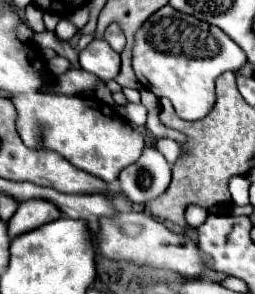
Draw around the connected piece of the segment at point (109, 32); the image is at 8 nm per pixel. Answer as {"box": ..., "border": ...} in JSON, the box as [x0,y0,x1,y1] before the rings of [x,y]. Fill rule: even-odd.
{"box":[104,23,126,53],"border":[[[112,23],[106,28],[104,39],[110,43],[110,47],[112,47],[114,51],[120,53],[120,51],[124,49],[124,41],[126,41],[126,37],[124,37],[124,33],[118,24]]]}

